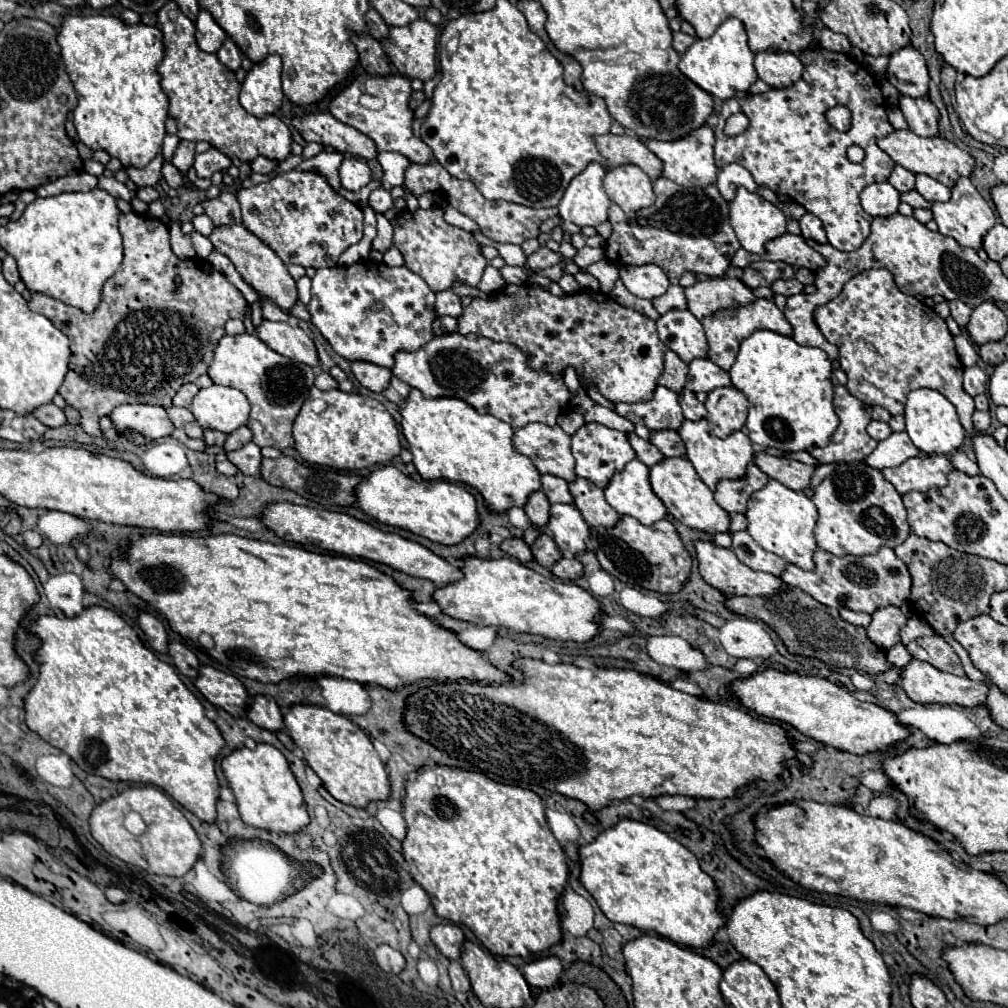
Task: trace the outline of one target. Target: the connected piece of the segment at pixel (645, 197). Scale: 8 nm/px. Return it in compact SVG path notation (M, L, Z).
M620 165L610 169L604 179L606 195L624 211L638 211L654 203L650 177L636 165Z

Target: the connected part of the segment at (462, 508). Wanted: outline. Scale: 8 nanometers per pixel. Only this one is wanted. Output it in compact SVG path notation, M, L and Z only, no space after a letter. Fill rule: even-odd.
M394 465L374 469L366 481L356 487L358 507L378 523L408 529L442 545L460 543L476 531L476 499L464 487L450 481L414 481Z

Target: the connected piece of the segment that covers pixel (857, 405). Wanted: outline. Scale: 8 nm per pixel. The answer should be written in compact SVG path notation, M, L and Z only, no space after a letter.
M840 385L840 387L836 387L836 393L834 393L834 409L840 419L838 429L834 431L834 435L826 447L814 447L810 451L810 455L816 457L820 463L840 463L840 461L862 463L876 449L876 441L866 433L866 425L872 419L872 407L868 407L866 403L856 399L846 387Z

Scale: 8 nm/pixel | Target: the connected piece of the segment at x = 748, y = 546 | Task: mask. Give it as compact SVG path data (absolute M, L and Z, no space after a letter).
M736 531L732 533L732 551L736 557L748 565L754 571L764 571L770 575L782 575L786 569L786 561L770 551L764 551L750 535L748 531Z

